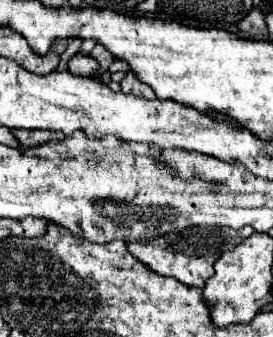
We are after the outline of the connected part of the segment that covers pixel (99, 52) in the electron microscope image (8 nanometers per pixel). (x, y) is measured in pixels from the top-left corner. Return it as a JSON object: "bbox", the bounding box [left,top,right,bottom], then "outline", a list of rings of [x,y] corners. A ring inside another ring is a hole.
{"bbox":[89,43,115,71],"outline":[[[99,43],[93,47],[93,51],[91,51],[89,55],[93,55],[93,57],[99,61],[101,71],[107,71],[107,67],[109,67],[109,65],[115,61],[115,57],[113,57],[113,55],[111,55],[111,53],[109,53],[109,51],[103,47],[103,45],[99,45]]]}

